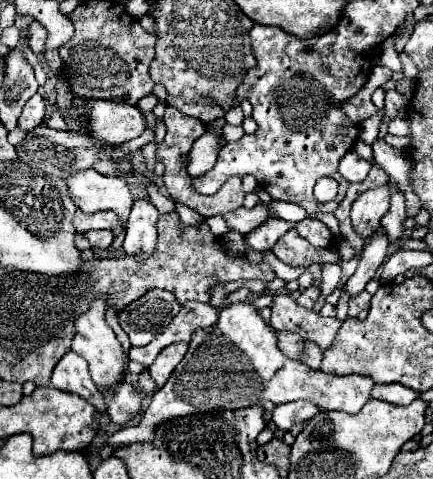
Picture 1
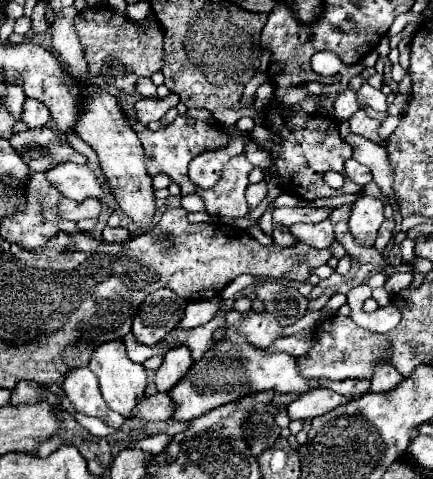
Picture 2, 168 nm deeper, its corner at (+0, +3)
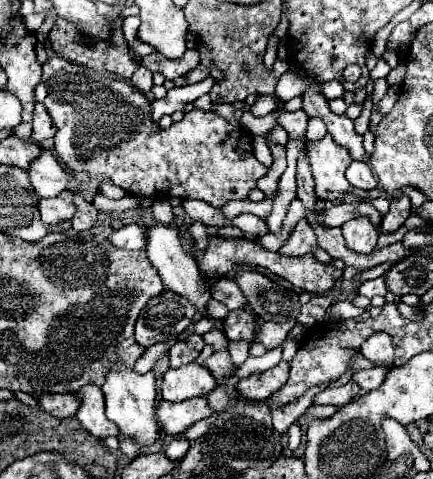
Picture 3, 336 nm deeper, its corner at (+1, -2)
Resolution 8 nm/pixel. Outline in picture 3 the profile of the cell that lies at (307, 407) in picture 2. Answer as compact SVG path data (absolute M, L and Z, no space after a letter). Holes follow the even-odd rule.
M347 383L343 387L327 387L327 389L323 389L321 393L315 395L315 403L341 407L341 405L347 405L349 401L353 401L357 395L359 395L359 385Z

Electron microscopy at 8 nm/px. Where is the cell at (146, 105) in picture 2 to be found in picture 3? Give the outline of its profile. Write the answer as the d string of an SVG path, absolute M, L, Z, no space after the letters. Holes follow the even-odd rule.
M207 77L207 79L199 81L199 83L191 83L191 85L185 85L185 87L169 89L163 99L153 99L153 103L151 103L153 119L159 121L163 115L173 115L177 109L185 109L197 97L209 93L213 85L215 85L215 81L211 77Z

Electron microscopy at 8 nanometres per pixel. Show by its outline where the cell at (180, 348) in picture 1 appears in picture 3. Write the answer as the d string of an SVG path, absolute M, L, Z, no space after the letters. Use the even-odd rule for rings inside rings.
M189 363L179 369L169 369L163 377L161 395L165 401L183 401L191 397L209 395L217 387L209 369L199 363Z

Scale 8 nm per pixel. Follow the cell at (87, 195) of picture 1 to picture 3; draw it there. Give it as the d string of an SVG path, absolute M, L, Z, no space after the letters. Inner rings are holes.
M41 149L41 155L29 165L29 181L39 197L57 197L69 187L71 173L53 157L49 149Z

